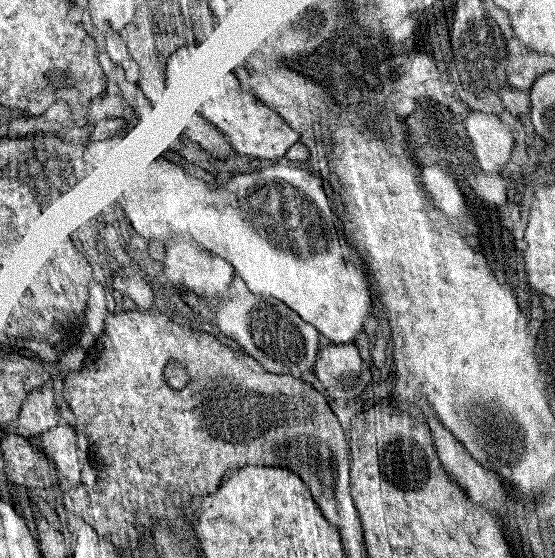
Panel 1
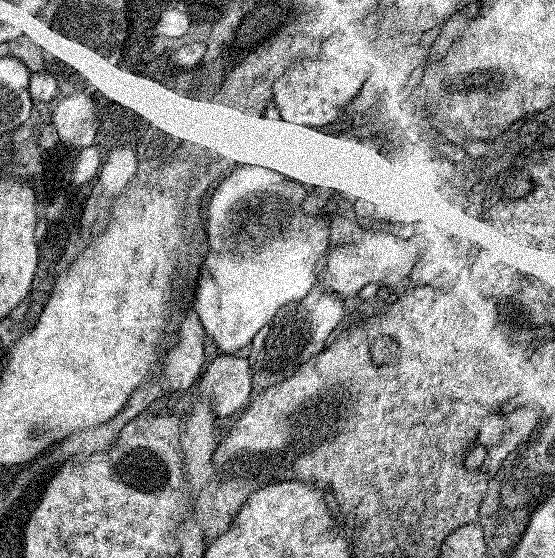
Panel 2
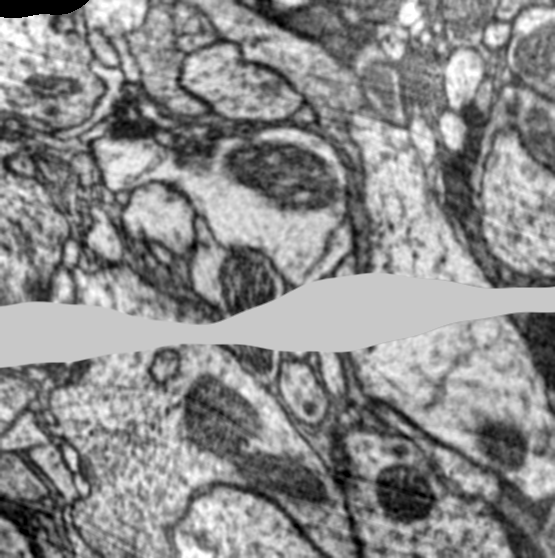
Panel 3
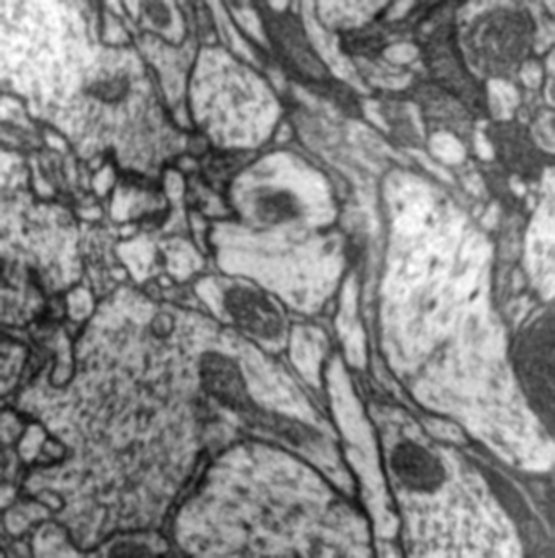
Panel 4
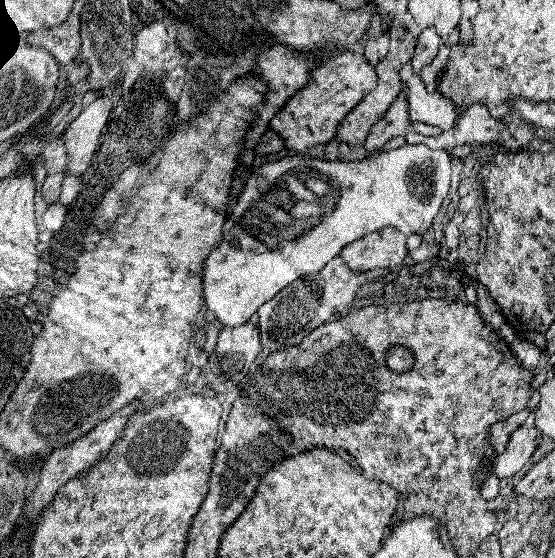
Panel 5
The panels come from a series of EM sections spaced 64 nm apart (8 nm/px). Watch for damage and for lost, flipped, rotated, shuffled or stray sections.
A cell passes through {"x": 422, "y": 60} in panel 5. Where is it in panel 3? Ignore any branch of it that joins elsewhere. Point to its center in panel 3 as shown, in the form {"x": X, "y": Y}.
{"x": 106, "y": 53}

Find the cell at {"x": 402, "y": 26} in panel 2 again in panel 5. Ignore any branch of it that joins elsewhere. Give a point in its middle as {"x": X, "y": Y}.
{"x": 432, "y": 2}

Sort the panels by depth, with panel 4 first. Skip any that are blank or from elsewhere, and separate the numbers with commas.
4, 2, 3, 1, 5

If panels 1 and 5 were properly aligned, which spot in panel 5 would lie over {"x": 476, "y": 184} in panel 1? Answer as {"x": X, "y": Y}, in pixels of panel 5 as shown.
{"x": 91, "y": 181}

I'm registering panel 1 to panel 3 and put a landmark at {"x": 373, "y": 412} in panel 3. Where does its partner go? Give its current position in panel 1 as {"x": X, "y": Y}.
{"x": 406, "y": 384}

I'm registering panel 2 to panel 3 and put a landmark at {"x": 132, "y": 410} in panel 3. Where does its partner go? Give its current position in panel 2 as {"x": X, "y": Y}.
{"x": 417, "y": 386}

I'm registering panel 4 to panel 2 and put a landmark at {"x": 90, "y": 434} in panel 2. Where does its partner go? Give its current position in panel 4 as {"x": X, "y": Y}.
{"x": 446, "y": 433}

